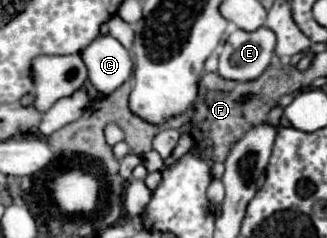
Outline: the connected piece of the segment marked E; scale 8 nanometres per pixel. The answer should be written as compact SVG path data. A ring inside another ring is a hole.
M266 26L254 32L234 30L226 38L224 50L228 50L228 54L220 52L218 74L226 80L252 82L270 66L274 58L274 46L274 32Z

